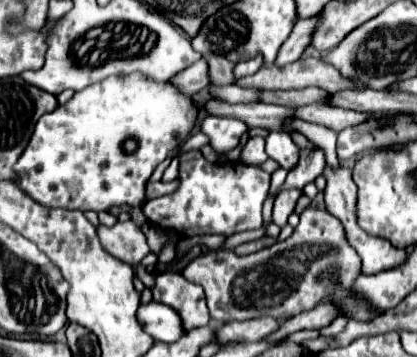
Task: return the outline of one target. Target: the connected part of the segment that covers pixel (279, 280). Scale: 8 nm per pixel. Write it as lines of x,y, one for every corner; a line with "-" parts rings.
307,208
301,214
299,226
285,242
275,242
249,256
237,256
233,250
209,250
205,256
197,256
191,262
183,270
183,276
203,286
211,318
223,324
231,320
251,320
259,316
277,318
311,310
317,302
333,294
331,282
315,280
329,266
339,266
339,280
343,286
351,286
361,274
361,260
347,244
341,222
327,210

